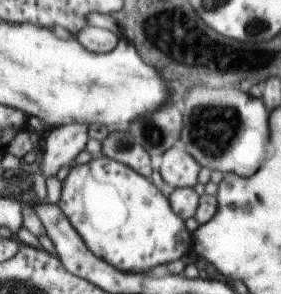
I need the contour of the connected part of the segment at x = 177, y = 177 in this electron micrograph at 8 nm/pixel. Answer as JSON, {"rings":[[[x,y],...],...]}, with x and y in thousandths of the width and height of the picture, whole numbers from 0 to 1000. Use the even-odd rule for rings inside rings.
{"rings":[[[644,486],[598,507],[562,548],[566,592],[616,643],[698,633],[698,592],[712,565],[698,537]]]}

